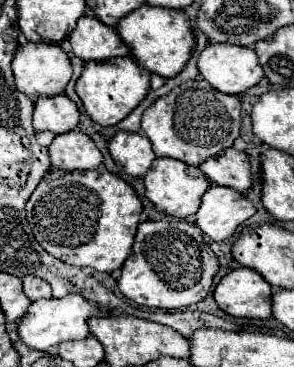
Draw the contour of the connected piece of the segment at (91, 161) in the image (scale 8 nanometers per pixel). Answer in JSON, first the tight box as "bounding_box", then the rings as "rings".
{"bounding_box":[49,131,103,171],"rings":[[[67,131],[49,145],[49,159],[55,169],[87,171],[97,169],[103,161],[95,143],[81,131]]]}

